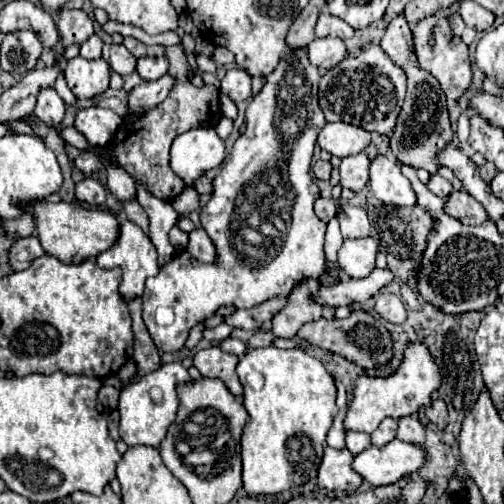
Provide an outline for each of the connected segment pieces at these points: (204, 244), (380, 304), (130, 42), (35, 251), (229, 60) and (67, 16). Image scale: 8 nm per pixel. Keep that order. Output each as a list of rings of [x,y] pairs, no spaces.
[[[195,228],[193,232],[189,232],[187,252],[193,254],[199,262],[215,262],[215,246],[211,244],[211,238],[203,228]]]
[[[383,292],[375,298],[375,310],[377,314],[381,314],[385,320],[393,324],[403,324],[407,318],[407,310],[401,296],[395,296],[389,292]]]
[[[125,38],[123,40],[123,46],[127,44],[127,48],[129,48],[129,52],[133,54],[133,56],[147,56],[147,54],[151,54],[151,50],[145,46],[145,44],[141,44],[141,42],[137,42],[137,40],[133,40],[133,38]]]
[[[29,236],[29,238],[19,238],[13,242],[13,246],[9,248],[9,266],[17,272],[17,270],[25,270],[31,266],[31,262],[39,256],[43,256],[45,250],[39,244],[37,236]]]
[[[217,46],[217,48],[215,48],[215,52],[213,52],[213,60],[219,62],[219,64],[225,64],[225,66],[233,66],[233,64],[235,64],[233,54],[231,54],[227,48],[223,48],[223,46]]]
[[[61,8],[55,16],[55,24],[59,28],[59,40],[63,46],[81,46],[93,34],[93,20],[83,10]]]

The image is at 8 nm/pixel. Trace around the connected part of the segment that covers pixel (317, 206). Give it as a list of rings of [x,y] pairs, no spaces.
[[[320,196],[314,203],[314,210],[318,218],[327,223],[336,214],[336,203]]]

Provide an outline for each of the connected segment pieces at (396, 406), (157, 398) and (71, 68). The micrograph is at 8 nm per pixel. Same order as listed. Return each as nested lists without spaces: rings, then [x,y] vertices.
[[[411,344],[405,350],[405,360],[399,366],[397,374],[389,378],[369,378],[369,376],[357,378],[343,428],[345,432],[371,434],[387,416],[401,418],[401,416],[415,414],[421,406],[429,406],[431,394],[435,392],[437,386],[439,386],[439,368],[435,368],[431,354],[427,352],[427,348],[423,348],[423,344]]]
[[[181,362],[163,364],[159,370],[143,376],[139,382],[121,390],[119,398],[119,412],[121,412],[121,438],[127,446],[153,446],[159,448],[163,442],[167,428],[175,422],[175,414],[179,408],[179,384],[189,384],[191,376],[183,368]]]
[[[81,56],[67,62],[65,80],[79,100],[95,98],[109,88],[109,66],[101,60],[85,60]]]

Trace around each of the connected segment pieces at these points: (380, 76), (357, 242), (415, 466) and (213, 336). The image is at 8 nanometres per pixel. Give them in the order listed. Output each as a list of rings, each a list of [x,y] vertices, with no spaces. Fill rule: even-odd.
[[[371,44],[371,48],[365,48],[359,56],[347,56],[321,78],[319,104],[327,122],[343,120],[347,124],[361,126],[367,132],[377,132],[381,136],[387,134],[391,138],[405,98],[405,88],[403,70],[395,68],[379,44]]]
[[[373,238],[345,240],[339,250],[339,264],[351,278],[365,278],[375,268],[377,242]]]
[[[391,440],[383,448],[371,446],[353,458],[351,468],[371,486],[395,484],[407,474],[417,472],[425,462],[425,452],[419,446]]]
[[[219,324],[219,326],[213,328],[213,330],[203,330],[203,338],[215,344],[215,342],[221,342],[221,340],[229,338],[231,332],[233,332],[231,326],[227,326],[227,324]]]

